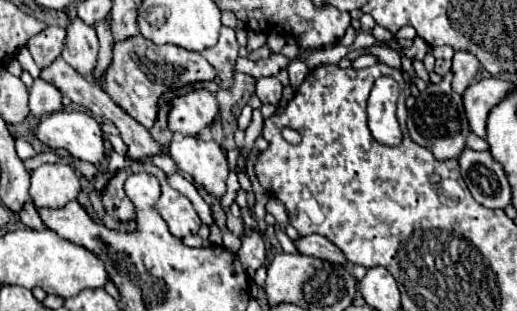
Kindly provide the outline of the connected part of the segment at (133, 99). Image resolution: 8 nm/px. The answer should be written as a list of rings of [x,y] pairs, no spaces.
[[[143,35],[129,37],[127,41],[117,41],[113,45],[113,59],[97,85],[135,121],[139,121],[143,127],[151,129],[157,119],[159,111],[159,99],[167,91],[181,89],[185,85],[201,83],[201,81],[213,81],[215,69],[209,65],[209,61],[201,53],[193,53],[187,49],[181,49],[177,45],[165,45],[159,47],[153,41],[145,43]]]

